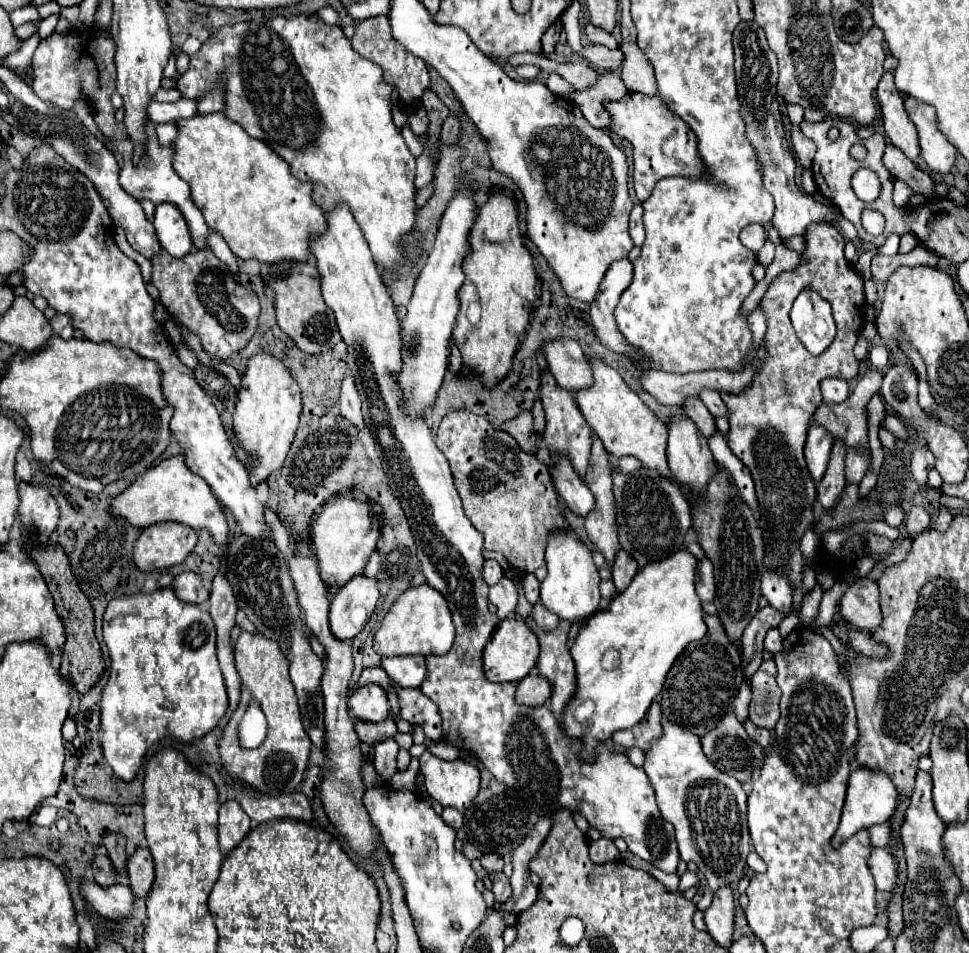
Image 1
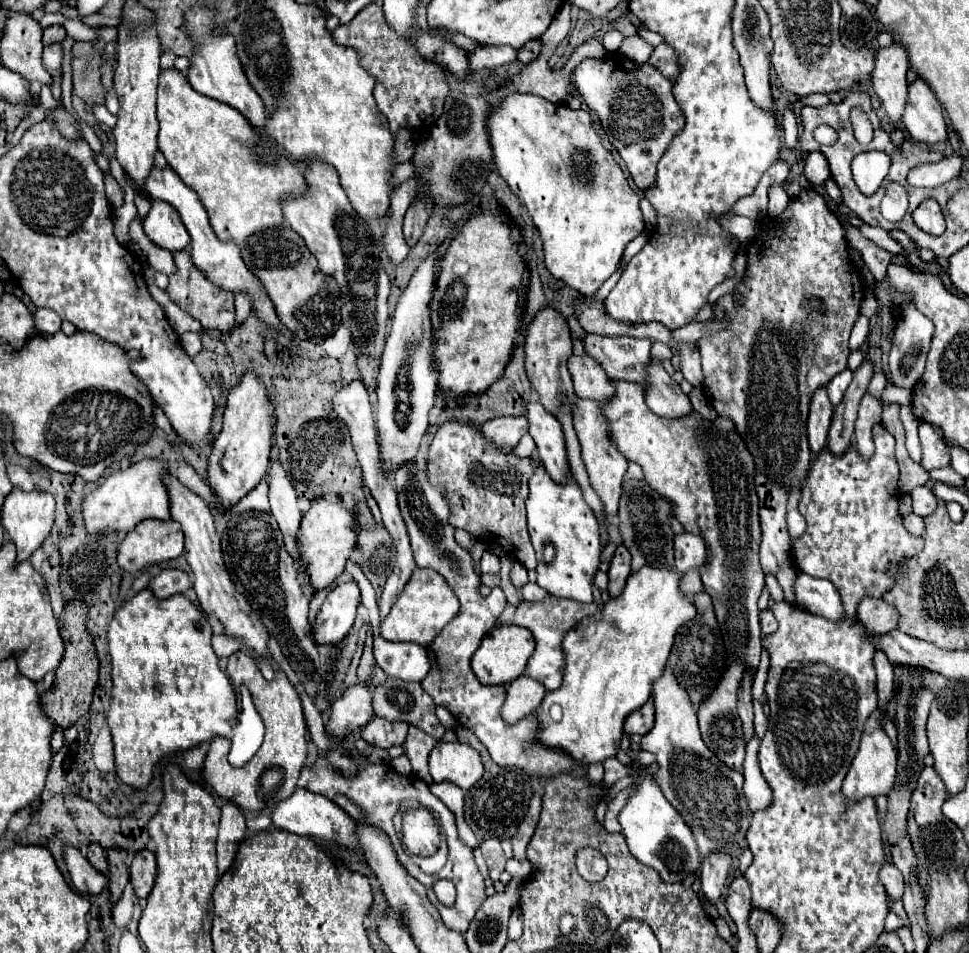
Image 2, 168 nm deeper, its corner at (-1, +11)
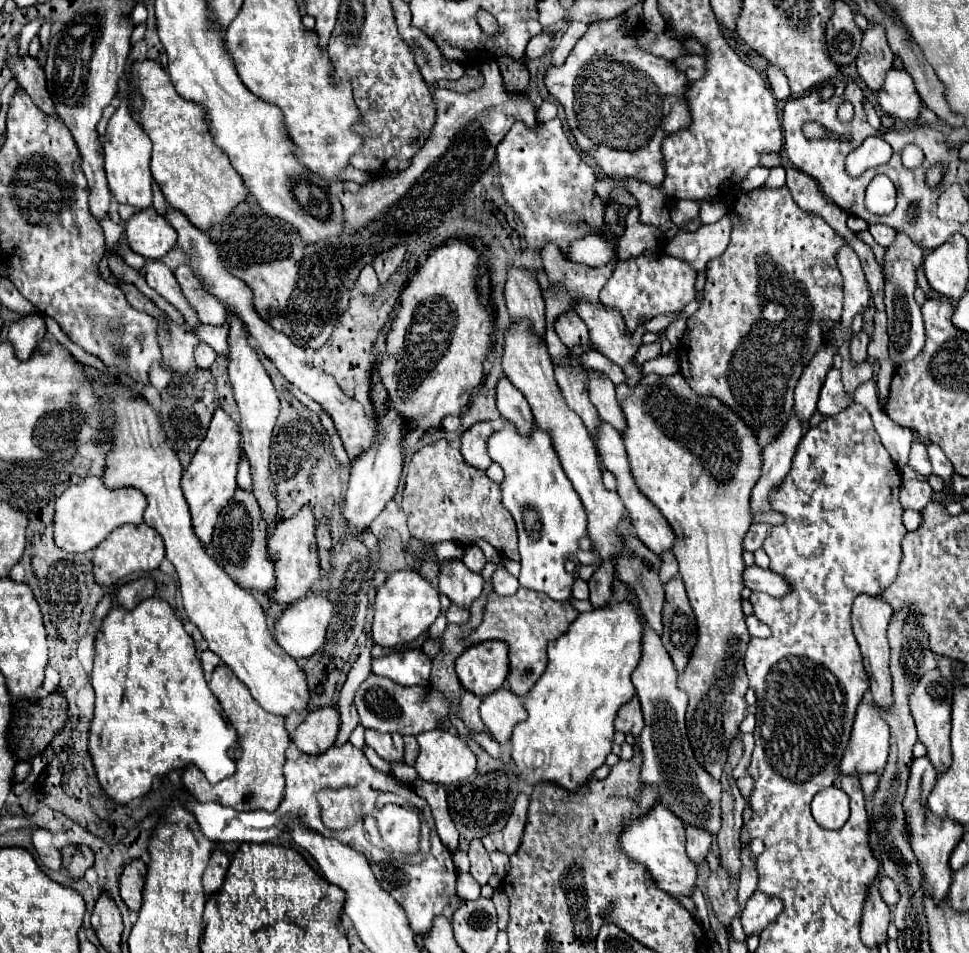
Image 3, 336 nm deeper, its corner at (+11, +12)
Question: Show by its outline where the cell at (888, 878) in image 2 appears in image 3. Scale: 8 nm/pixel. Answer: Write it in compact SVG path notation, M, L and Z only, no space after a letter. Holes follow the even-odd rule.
M881 878L879 880L879 892L881 892L881 898L885 900L885 904L887 906L895 906L897 904L897 898L899 898L899 892L897 892L897 886L895 886L895 882L891 880L891 878Z

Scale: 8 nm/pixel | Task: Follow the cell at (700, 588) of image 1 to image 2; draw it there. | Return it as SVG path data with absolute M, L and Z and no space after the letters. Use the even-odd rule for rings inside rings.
M679 533L673 537L675 549L675 567L679 573L689 569L699 569L705 563L705 541L693 533Z

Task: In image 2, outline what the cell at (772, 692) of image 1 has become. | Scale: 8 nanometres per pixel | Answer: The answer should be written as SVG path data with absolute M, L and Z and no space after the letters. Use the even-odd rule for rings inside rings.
M755 701L755 731L757 731L757 737L759 741L763 739L765 735L765 713L763 713L763 707L761 707L761 701Z

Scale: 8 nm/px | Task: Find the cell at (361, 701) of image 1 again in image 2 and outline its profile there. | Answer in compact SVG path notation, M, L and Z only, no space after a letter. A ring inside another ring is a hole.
M363 683L353 685L331 703L325 733L331 737L349 737L367 725L371 717L371 689Z

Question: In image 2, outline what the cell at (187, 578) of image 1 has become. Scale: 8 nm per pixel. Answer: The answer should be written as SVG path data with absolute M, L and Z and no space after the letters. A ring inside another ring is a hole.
M165 569L157 577L153 577L147 585L157 599L167 599L175 593L183 593L191 589L191 579L187 573L179 569Z

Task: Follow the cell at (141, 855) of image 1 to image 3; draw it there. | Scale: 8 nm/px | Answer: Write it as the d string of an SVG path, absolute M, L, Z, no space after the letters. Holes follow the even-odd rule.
M131 860L121 878L119 878L119 888L121 888L121 898L127 904L129 910L139 910L141 906L141 892L143 892L143 884L145 884L145 874L147 874L147 866L143 860Z

